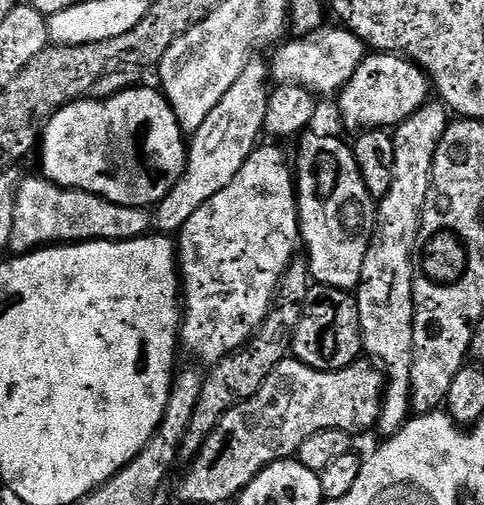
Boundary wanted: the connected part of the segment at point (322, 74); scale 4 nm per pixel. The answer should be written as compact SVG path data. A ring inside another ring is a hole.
M324 26L309 36L288 39L282 46L276 47L275 57L269 60L270 79L276 85L298 84L320 97L334 97L342 92L349 78L353 78L353 74L361 66L365 45L345 26L338 27Z

